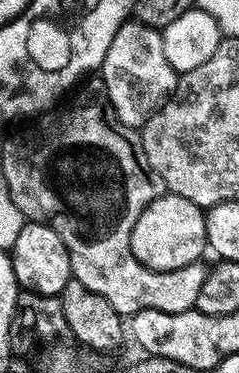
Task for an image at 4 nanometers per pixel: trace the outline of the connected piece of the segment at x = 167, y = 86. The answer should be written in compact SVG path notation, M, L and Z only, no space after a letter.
M137 20L125 21L116 31L100 66L100 79L108 99L120 119L129 129L140 129L152 117L162 102L173 93L178 74L164 56L162 34L159 30L140 24Z

